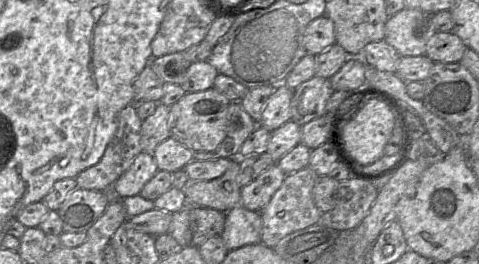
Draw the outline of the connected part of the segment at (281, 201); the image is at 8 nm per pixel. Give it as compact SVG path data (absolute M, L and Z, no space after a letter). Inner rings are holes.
M309 166L298 170L286 177L280 188L272 196L269 203L260 211L262 219L261 243L273 248L285 236L317 224L321 212L317 208L313 187L319 177Z

